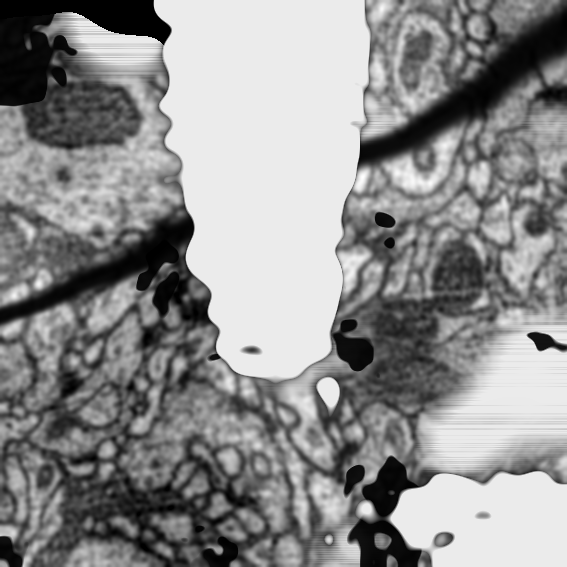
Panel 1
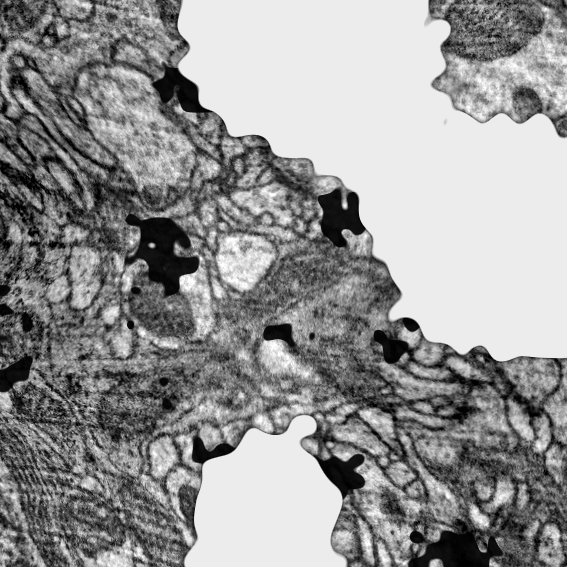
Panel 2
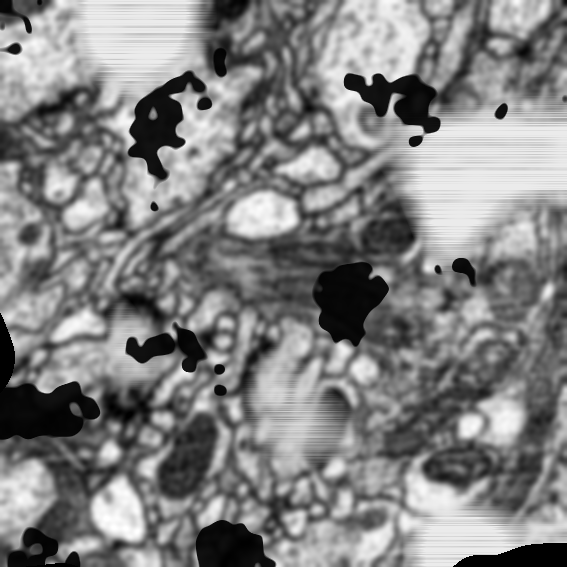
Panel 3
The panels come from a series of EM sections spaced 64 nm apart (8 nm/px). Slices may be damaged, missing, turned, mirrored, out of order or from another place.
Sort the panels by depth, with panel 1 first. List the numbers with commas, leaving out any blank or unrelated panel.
1, 3, 2

